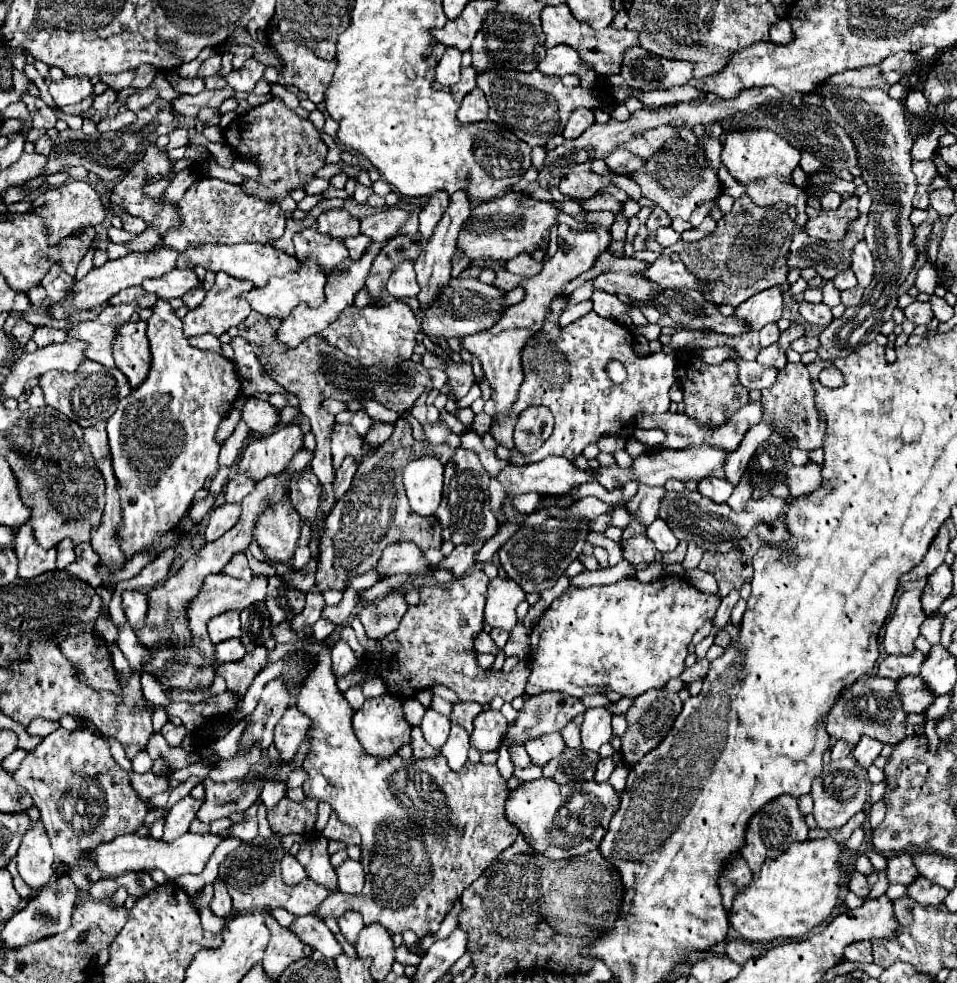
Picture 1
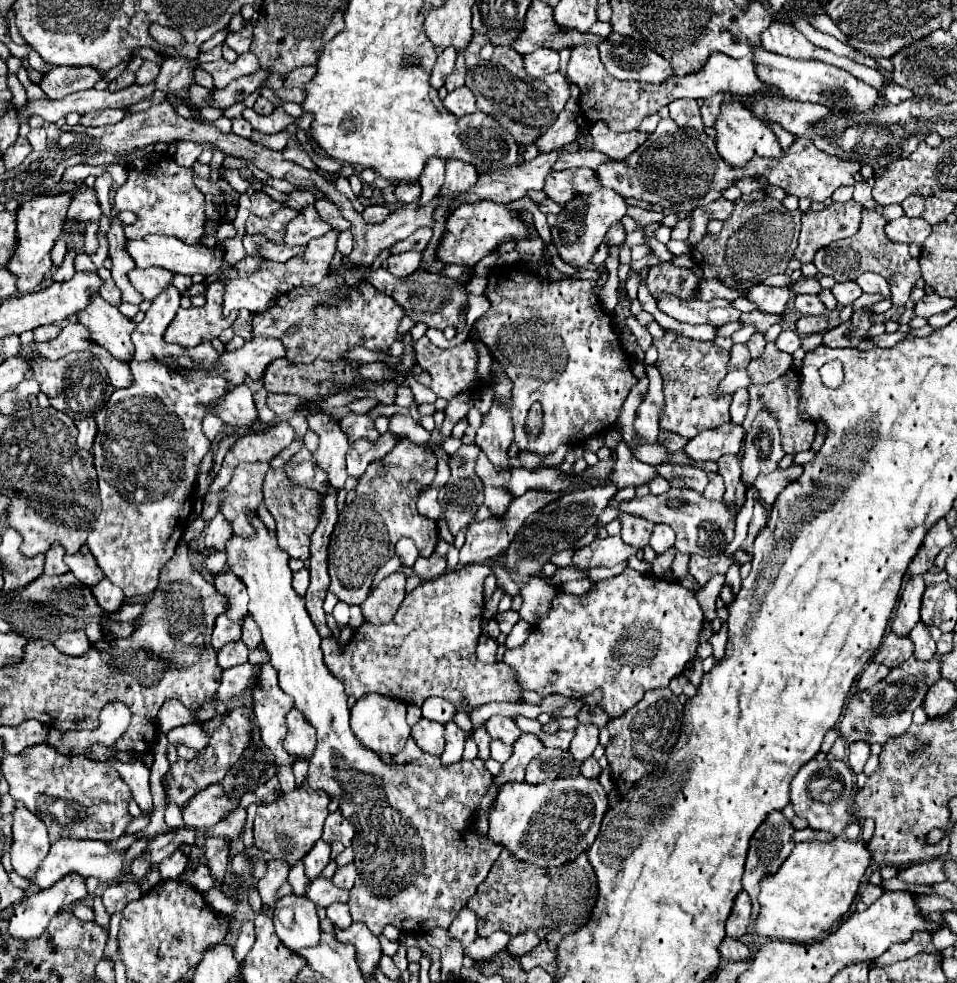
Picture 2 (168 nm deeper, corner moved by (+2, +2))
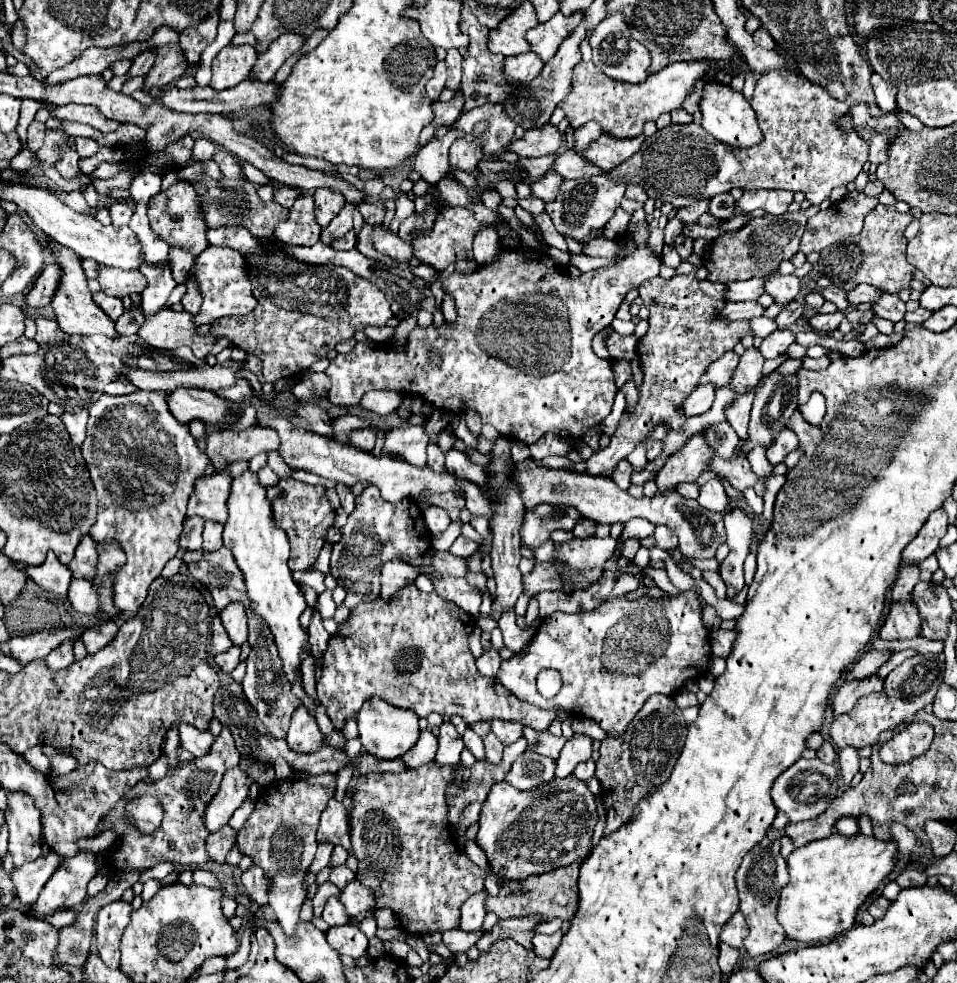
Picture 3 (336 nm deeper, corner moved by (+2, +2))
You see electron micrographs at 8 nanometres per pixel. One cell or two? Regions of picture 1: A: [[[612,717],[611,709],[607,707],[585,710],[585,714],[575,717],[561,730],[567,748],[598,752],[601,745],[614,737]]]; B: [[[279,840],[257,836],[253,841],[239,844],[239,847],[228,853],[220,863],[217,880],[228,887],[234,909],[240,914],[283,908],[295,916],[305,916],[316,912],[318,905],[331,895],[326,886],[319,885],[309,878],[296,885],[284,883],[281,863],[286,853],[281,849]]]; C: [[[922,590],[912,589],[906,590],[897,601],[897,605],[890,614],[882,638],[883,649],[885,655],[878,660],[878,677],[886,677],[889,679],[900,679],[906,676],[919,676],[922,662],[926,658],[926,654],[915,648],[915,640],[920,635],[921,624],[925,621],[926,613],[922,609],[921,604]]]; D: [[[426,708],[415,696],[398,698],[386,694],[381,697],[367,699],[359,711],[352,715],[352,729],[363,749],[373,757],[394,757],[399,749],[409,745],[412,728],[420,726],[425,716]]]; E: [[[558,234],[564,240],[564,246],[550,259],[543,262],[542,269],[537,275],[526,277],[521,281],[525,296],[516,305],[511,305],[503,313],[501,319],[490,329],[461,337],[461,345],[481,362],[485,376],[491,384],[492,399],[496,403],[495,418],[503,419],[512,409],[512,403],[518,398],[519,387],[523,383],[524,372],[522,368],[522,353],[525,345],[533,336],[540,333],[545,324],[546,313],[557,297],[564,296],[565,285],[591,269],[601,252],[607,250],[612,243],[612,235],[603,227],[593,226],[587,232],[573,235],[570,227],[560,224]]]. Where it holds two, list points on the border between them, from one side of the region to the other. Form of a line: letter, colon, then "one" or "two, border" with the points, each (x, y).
A: two, border (584, 714), (580, 724), (581, 747)
B: one
C: two, border (916, 650), (910, 654), (885, 654)
D: two, border (402, 698), (401, 708), (404, 719), (412, 727)
E: one

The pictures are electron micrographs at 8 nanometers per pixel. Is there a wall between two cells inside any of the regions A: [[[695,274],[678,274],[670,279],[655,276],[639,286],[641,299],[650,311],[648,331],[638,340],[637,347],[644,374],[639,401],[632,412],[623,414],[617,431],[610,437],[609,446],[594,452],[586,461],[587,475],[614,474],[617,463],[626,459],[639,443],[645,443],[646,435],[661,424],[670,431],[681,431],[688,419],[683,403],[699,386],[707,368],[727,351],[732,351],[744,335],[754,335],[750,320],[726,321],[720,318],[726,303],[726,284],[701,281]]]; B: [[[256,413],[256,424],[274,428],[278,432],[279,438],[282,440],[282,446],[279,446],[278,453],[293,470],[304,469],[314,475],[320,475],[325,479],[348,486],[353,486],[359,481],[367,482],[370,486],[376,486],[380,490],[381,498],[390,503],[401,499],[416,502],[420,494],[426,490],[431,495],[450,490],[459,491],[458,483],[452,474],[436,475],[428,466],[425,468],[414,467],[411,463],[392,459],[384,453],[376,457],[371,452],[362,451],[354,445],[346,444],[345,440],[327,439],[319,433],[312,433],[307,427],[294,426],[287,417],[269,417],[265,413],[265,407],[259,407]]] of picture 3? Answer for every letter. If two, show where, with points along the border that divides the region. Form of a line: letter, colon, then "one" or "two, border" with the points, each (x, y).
A: one
B: one

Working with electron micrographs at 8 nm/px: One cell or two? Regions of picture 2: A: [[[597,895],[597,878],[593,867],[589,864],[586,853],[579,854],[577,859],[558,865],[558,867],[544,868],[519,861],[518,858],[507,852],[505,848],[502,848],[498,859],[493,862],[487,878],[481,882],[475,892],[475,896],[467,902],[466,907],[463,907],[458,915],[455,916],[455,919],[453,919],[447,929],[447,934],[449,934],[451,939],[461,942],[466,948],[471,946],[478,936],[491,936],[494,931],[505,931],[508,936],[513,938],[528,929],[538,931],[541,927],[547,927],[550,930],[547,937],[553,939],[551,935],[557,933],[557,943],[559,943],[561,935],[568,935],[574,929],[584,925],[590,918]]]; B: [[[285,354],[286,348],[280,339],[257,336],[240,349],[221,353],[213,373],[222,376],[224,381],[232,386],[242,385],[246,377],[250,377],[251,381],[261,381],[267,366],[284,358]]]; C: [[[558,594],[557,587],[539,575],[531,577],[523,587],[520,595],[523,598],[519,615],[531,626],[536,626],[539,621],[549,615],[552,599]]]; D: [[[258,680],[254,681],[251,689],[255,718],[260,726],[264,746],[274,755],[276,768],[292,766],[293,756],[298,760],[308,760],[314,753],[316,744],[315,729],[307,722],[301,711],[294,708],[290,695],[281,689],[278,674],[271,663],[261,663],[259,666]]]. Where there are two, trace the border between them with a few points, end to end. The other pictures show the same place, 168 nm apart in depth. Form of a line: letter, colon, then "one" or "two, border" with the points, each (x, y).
A: two, border (466, 907), (468, 906), (476, 915), (478, 935)
B: one
C: one
D: two, border (293, 707), (285, 716), (287, 731), (282, 741), (282, 746), (292, 756)

